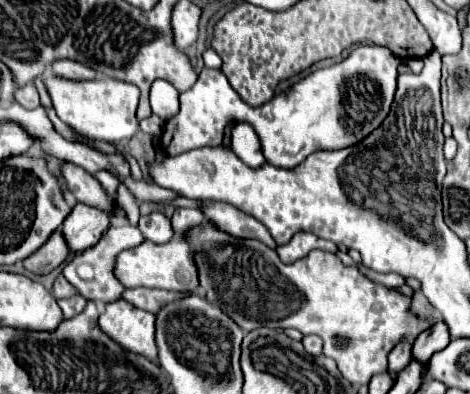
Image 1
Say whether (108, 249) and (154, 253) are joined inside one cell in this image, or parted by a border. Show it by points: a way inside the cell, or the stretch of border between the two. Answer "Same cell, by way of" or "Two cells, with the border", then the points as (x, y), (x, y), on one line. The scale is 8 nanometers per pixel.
Two cells, with the border (125, 289), (121, 281), (117, 279), (117, 276), (114, 276), (114, 264), (118, 254), (139, 246), (145, 239)

